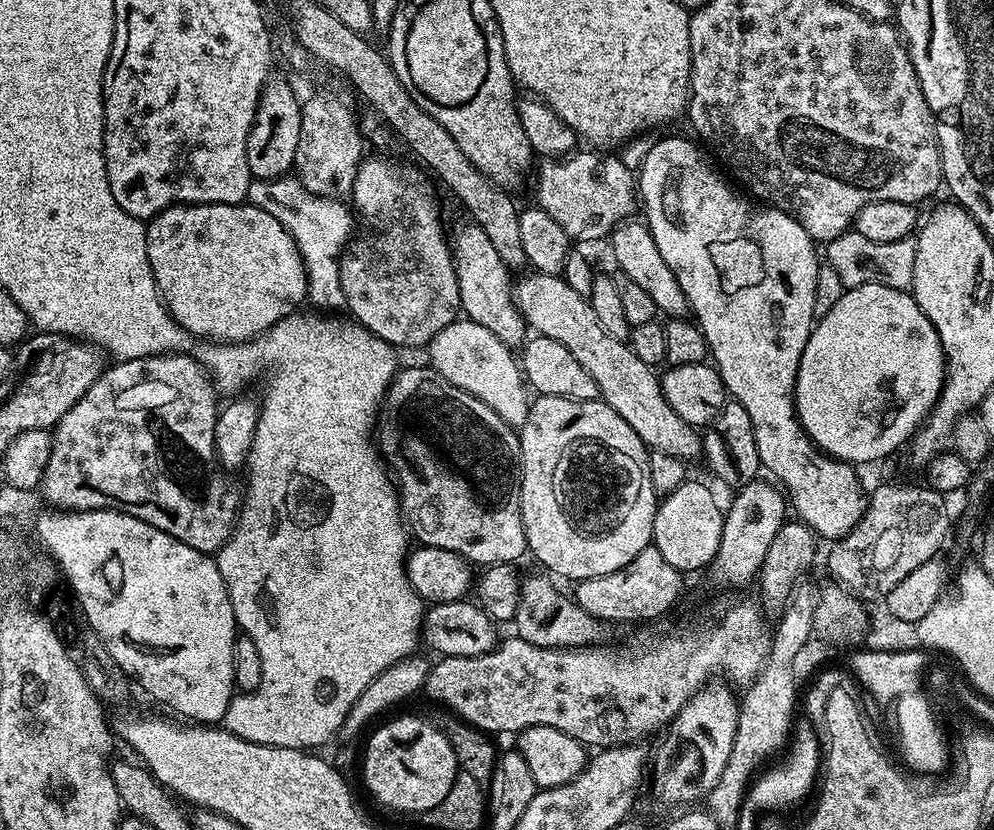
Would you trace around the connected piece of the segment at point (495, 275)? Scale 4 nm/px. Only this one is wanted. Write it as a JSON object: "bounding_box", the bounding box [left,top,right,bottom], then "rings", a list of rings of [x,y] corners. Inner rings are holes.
{"bounding_box":[446,214,526,345],"rings":[[[460,214],[457,220],[447,221],[446,235],[448,247],[454,253],[456,285],[463,315],[486,326],[486,330],[490,330],[490,334],[498,337],[503,344],[523,345],[526,325],[516,305],[513,281],[508,281],[510,269],[502,262],[502,258],[498,258],[498,250],[494,250],[490,238],[486,238],[486,230],[482,230],[482,226],[478,226],[471,216]]]}

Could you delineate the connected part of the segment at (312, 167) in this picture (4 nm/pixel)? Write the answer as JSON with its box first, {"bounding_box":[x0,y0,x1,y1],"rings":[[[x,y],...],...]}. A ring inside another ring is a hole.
{"bounding_box":[293,90,366,199],"rings":[[[330,90],[318,92],[308,100],[305,99],[301,105],[301,112],[303,114],[302,125],[293,164],[295,175],[301,180],[304,187],[315,195],[332,199],[347,197],[356,181],[360,163],[364,159],[362,152],[364,148],[366,149],[363,132],[360,131],[359,117],[355,116],[353,108],[342,95]]]}

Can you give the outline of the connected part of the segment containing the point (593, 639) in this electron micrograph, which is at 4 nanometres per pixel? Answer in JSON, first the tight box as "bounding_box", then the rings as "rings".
{"bounding_box":[514,570,605,648],"rings":[[[536,570],[533,576],[524,576],[520,581],[520,601],[514,617],[515,635],[526,642],[543,648],[586,648],[601,643],[605,625],[586,610],[582,610],[571,595],[563,596],[543,571]]]}

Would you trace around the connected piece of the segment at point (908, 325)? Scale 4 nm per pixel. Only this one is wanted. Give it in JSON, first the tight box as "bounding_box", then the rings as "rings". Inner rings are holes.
{"bounding_box":[796,284,944,466],"rings":[[[863,284],[857,288],[849,288],[844,291],[842,298],[830,306],[830,310],[815,321],[810,338],[806,342],[806,350],[802,350],[800,369],[796,375],[796,417],[800,419],[800,425],[804,427],[804,433],[812,439],[820,451],[832,456],[835,460],[842,460],[845,464],[861,466],[860,464],[872,464],[891,452],[896,452],[905,447],[915,436],[917,428],[924,423],[928,411],[936,405],[938,394],[944,385],[944,351],[942,342],[926,314],[918,306],[918,302],[912,296],[911,291],[902,288],[892,288],[888,284]]]}

